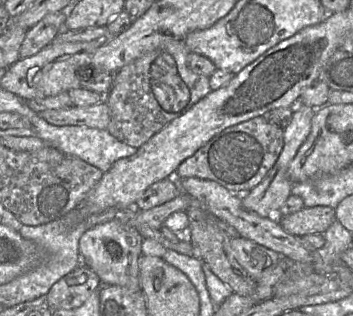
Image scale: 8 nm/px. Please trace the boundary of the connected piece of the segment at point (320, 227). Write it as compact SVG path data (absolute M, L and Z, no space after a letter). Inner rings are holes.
M329 206L304 207L278 218L282 228L296 236L323 234L336 220L335 209Z

